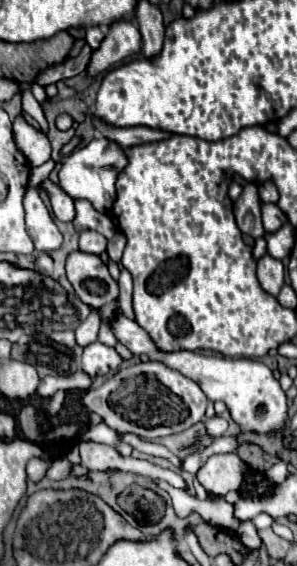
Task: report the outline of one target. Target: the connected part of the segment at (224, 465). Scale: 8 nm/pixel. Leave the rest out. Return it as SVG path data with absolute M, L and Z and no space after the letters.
M216 454L198 470L198 482L208 490L208 494L226 494L230 490L240 492L244 480L246 464L238 454Z

